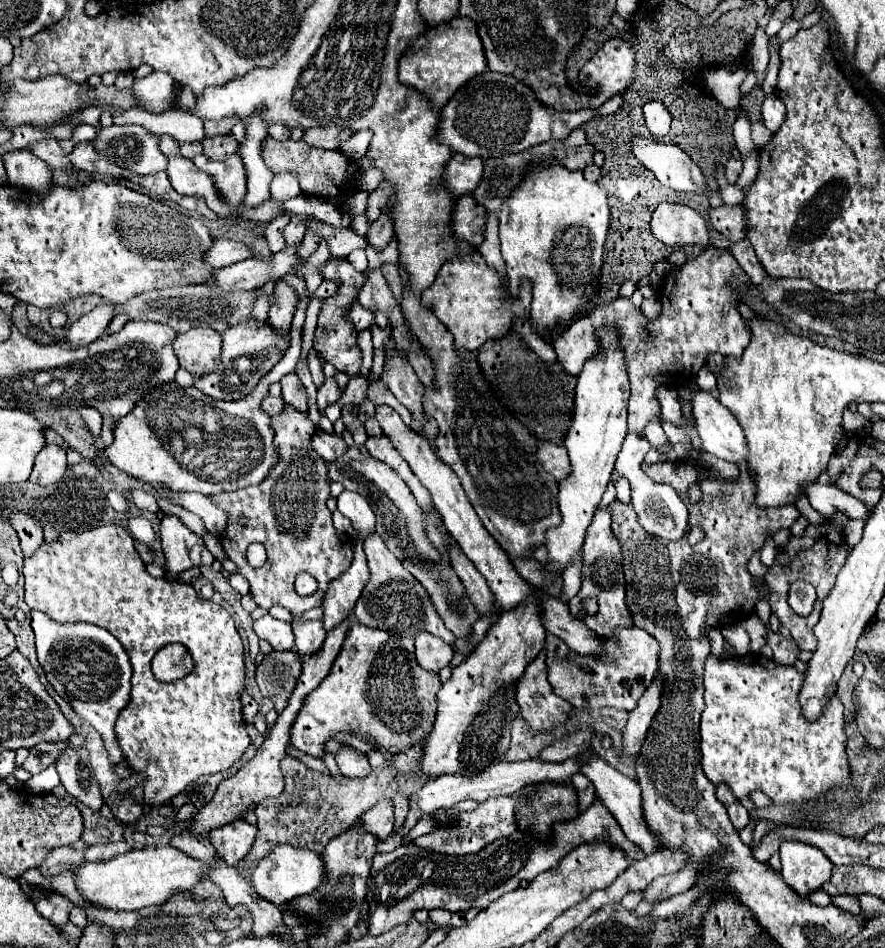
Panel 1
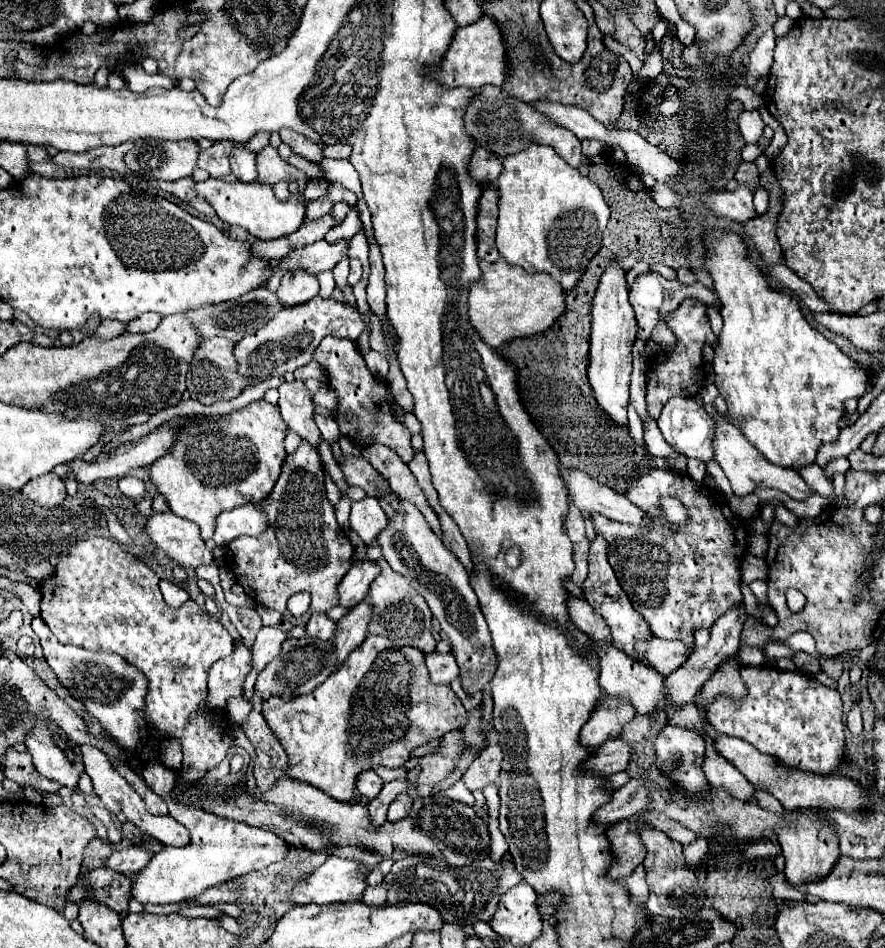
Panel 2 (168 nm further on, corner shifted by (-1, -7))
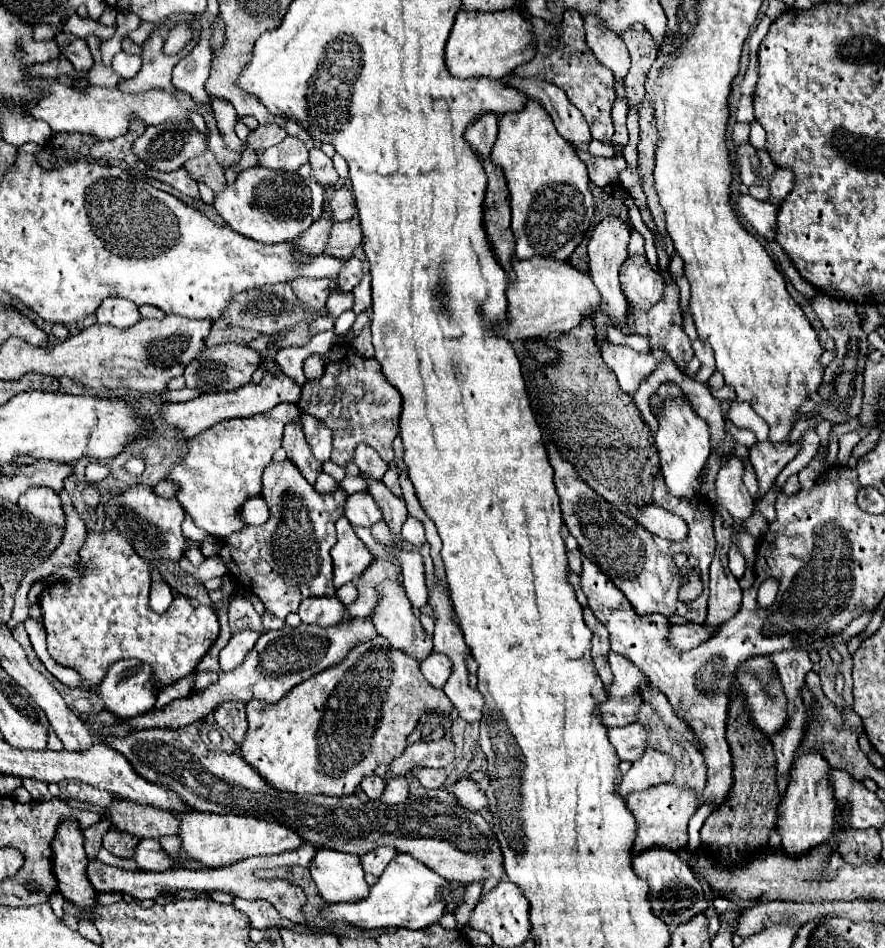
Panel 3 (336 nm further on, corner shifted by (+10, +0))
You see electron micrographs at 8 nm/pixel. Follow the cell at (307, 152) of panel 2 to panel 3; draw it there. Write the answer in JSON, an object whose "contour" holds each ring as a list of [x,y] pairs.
{"contour":[[[266,123],[266,125],[258,125],[258,129],[254,129],[254,131],[248,135],[248,139],[246,139],[244,145],[252,147],[252,149],[268,149],[268,147],[272,147],[272,145],[282,143],[282,141],[286,139],[286,135],[288,135],[288,133],[286,133],[280,125],[276,125],[276,123]]]}

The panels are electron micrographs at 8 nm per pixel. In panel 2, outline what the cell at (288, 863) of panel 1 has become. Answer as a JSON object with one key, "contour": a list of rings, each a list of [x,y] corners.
{"contour":[[[329,856],[313,876],[297,884],[291,900],[295,904],[331,904],[359,900],[367,888],[365,880],[369,872],[371,870],[361,862]]]}

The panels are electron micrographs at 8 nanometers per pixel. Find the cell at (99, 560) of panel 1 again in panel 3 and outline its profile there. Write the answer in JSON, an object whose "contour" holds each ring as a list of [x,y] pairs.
{"contour":[[[116,529],[110,531],[88,531],[88,537],[80,549],[80,559],[76,563],[76,577],[60,583],[46,585],[40,597],[42,621],[48,633],[48,653],[52,659],[64,667],[74,667],[84,677],[84,685],[98,685],[106,675],[106,671],[120,659],[140,657],[140,661],[152,665],[154,687],[162,691],[164,687],[176,683],[178,679],[192,675],[196,665],[208,653],[212,643],[218,637],[220,625],[216,611],[212,607],[192,607],[188,597],[178,595],[166,613],[154,613],[148,603],[150,595],[150,563],[144,557],[134,553],[134,545]]]}

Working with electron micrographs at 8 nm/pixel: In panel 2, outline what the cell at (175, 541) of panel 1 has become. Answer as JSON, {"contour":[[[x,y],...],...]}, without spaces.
{"contour":[[[173,512],[153,514],[143,530],[155,548],[161,548],[183,568],[197,568],[213,562],[211,550],[199,536],[199,526],[191,520],[179,518]]]}

